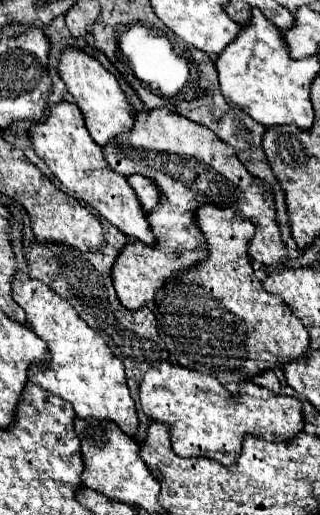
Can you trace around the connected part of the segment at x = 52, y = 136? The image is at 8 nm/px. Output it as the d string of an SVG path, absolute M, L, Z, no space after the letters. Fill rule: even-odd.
M67 101L57 103L43 123L31 127L29 135L33 141L35 153L47 163L51 173L61 181L65 189L69 189L79 199L83 199L87 205L91 205L101 217L105 217L125 235L135 237L137 241L149 247L157 243L151 231L151 225L147 223L147 213L143 211L139 197L135 195L127 177L113 173L111 167L103 161L103 151L91 139L77 105L67 103Z

